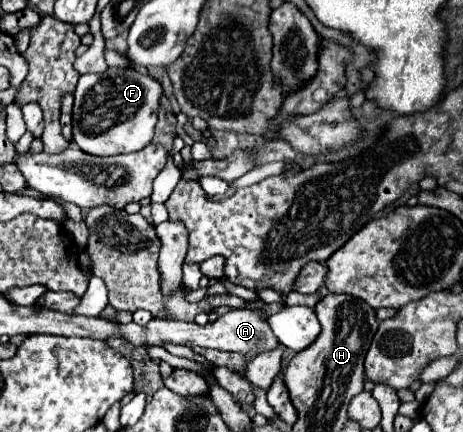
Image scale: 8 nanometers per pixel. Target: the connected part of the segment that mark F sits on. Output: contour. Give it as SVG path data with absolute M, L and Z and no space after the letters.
M108 67L104 73L82 75L74 91L72 141L90 155L118 155L144 149L158 121L162 83L134 67Z

